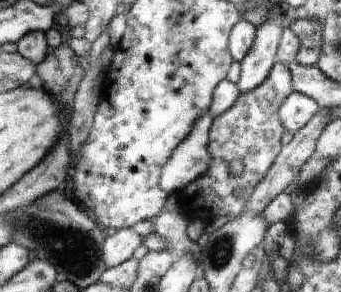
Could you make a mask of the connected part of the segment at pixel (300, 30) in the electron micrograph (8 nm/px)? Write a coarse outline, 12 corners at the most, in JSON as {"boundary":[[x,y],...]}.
{"boundary":[[317,18],[289,27],[300,40],[299,64],[316,66],[322,49]]}

